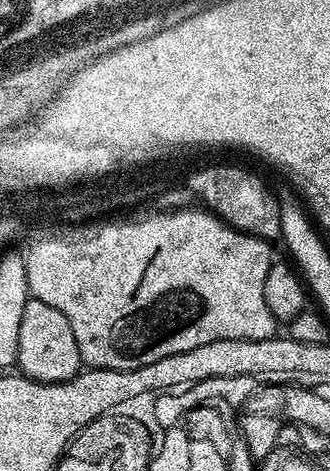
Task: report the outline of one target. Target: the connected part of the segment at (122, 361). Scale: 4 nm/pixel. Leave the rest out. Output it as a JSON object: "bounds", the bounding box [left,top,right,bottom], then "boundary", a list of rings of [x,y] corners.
{"bounds":[24,209,279,370],"boundary":[[[198,209],[149,214],[138,222],[73,224],[62,234],[39,239],[24,255],[30,295],[67,316],[86,367],[134,370],[211,340],[263,340],[278,333],[279,324],[263,300],[263,280],[275,261],[274,247],[264,238],[234,230],[208,209]]]}

